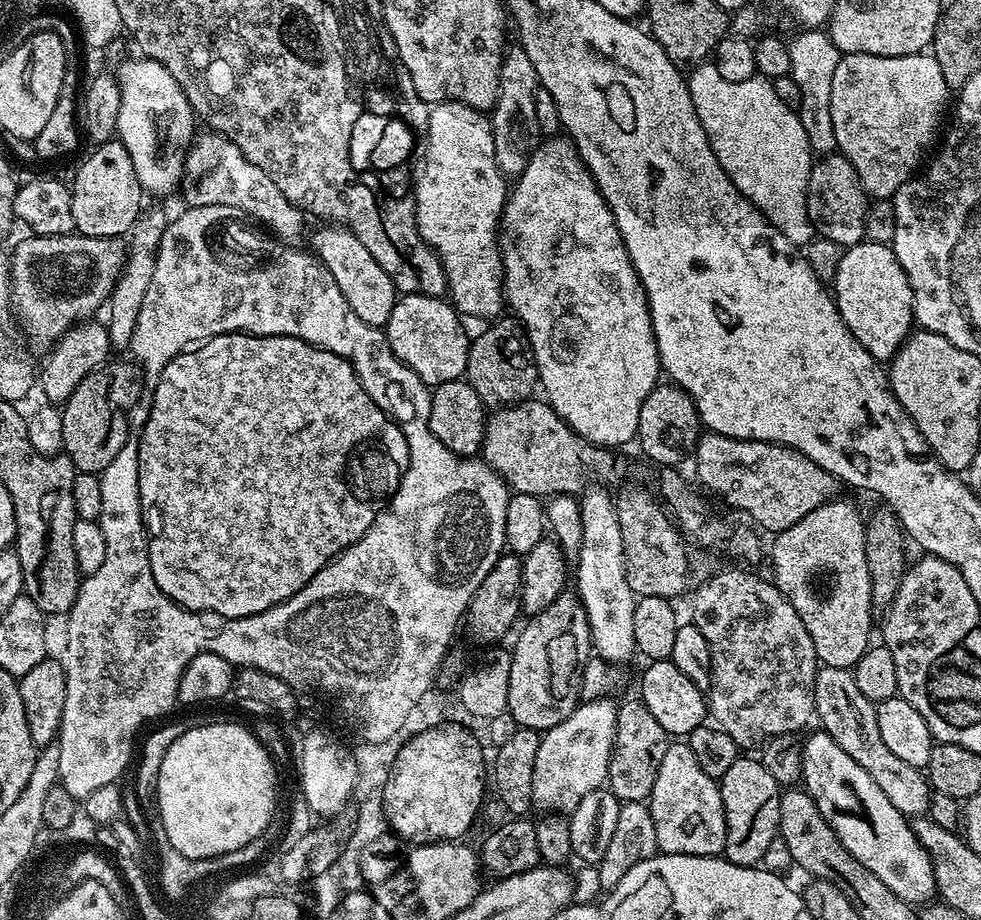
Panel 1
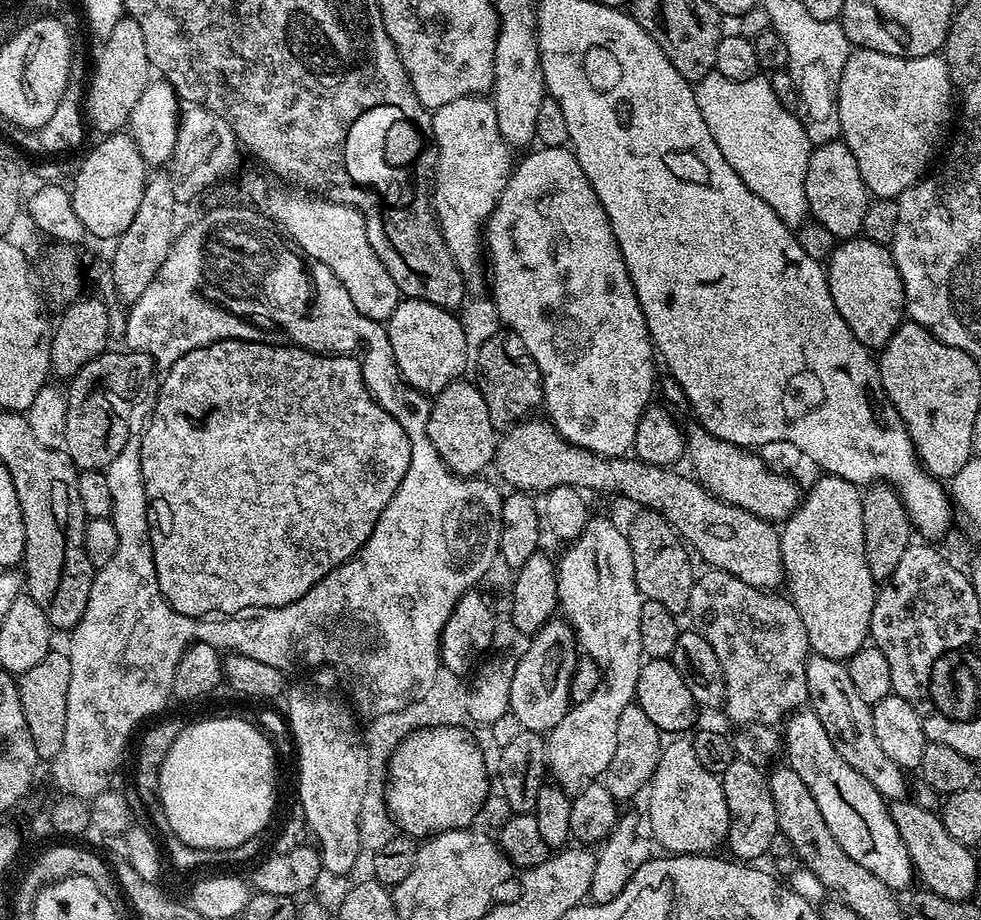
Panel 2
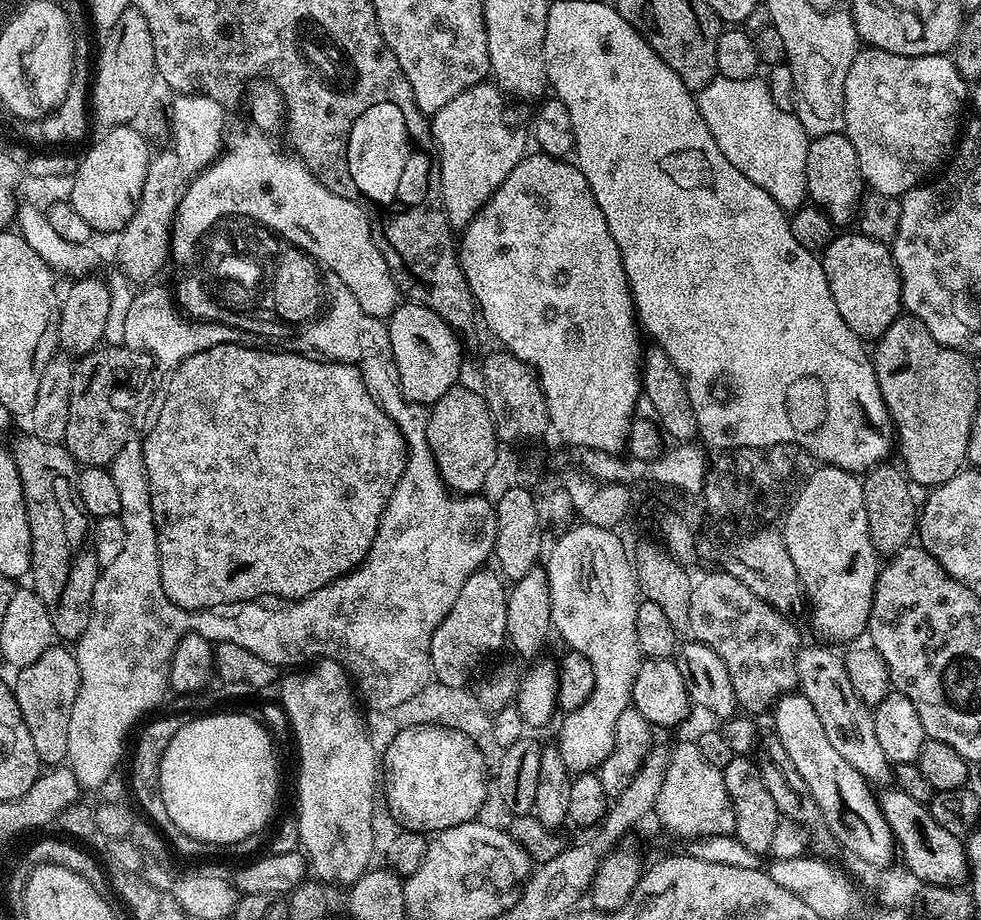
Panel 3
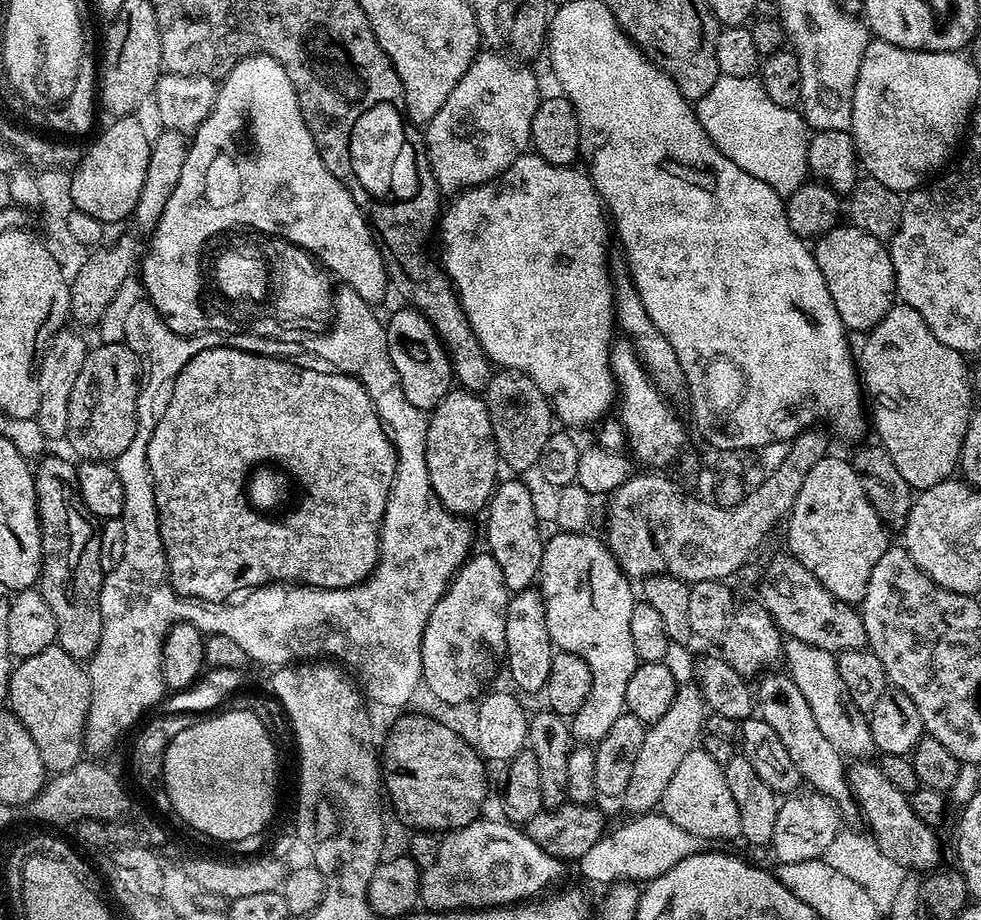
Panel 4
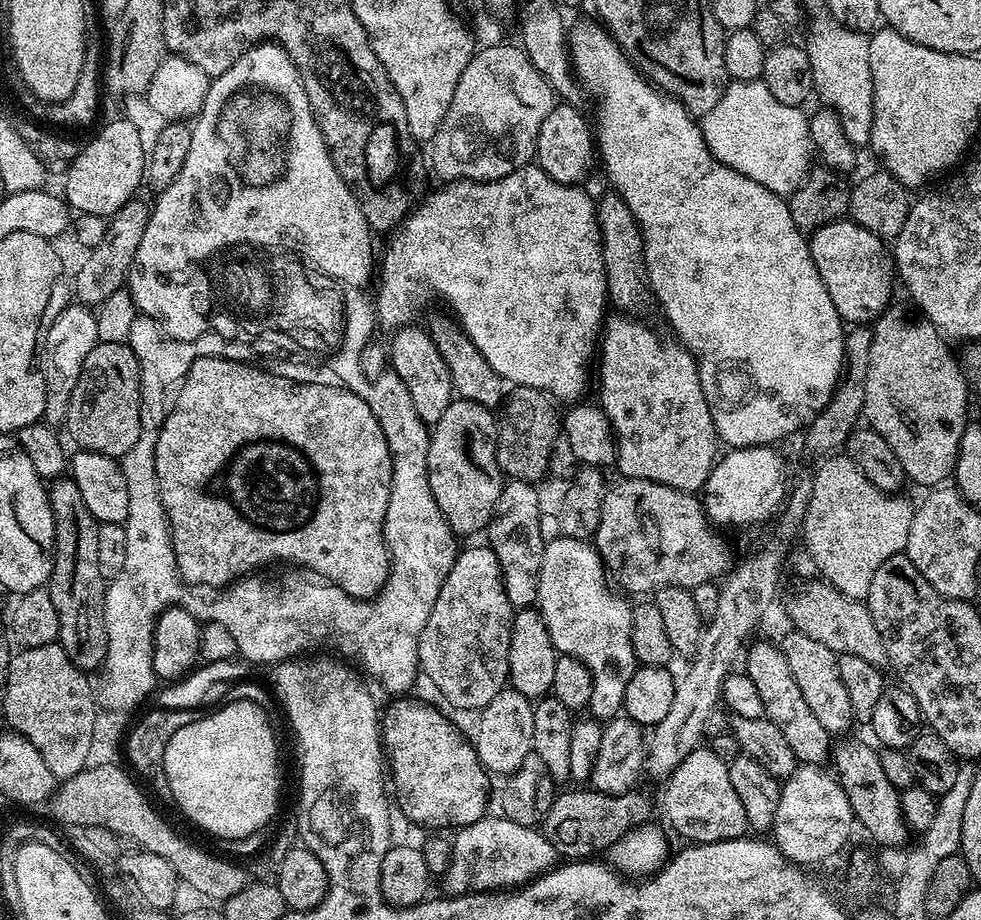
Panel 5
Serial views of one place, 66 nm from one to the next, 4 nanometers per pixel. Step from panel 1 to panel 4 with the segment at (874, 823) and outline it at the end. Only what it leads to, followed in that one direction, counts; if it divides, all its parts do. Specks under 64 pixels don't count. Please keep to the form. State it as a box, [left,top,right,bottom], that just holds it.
[758,671,858,821]

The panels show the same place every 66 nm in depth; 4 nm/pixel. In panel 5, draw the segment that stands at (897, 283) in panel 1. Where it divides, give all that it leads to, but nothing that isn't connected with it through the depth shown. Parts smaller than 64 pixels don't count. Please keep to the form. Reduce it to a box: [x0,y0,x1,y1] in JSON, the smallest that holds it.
[808,218,894,326]

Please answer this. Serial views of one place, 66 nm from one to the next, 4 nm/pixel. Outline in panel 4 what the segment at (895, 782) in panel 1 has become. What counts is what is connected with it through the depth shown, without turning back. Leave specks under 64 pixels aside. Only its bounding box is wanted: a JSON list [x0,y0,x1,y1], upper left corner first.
[783,638,874,758]

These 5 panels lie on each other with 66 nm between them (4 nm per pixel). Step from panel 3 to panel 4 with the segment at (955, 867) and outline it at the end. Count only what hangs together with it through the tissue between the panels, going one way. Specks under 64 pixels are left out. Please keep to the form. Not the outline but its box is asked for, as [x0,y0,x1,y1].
[846,759,940,870]

